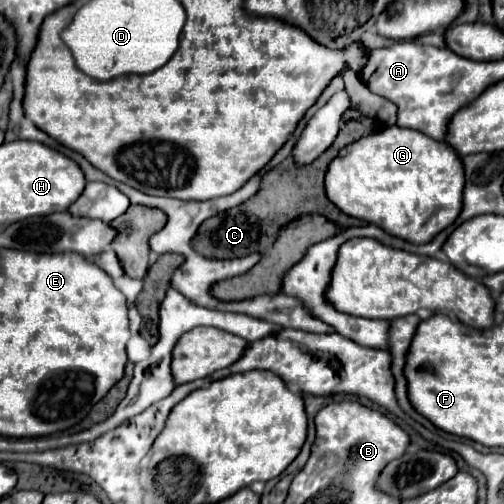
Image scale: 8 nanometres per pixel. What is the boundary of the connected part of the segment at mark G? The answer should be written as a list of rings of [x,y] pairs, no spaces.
[[[387,126],[381,132],[359,138],[345,146],[329,164],[325,172],[327,198],[347,216],[381,226],[391,236],[411,244],[427,244],[437,232],[451,226],[461,210],[463,194],[463,166],[461,158],[443,142],[427,138],[417,130]]]

